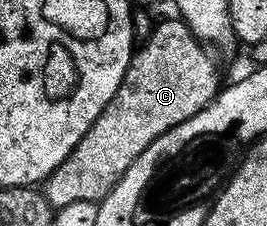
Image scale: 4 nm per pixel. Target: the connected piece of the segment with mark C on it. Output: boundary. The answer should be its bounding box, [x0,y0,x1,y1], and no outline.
[40,17,220,209]

